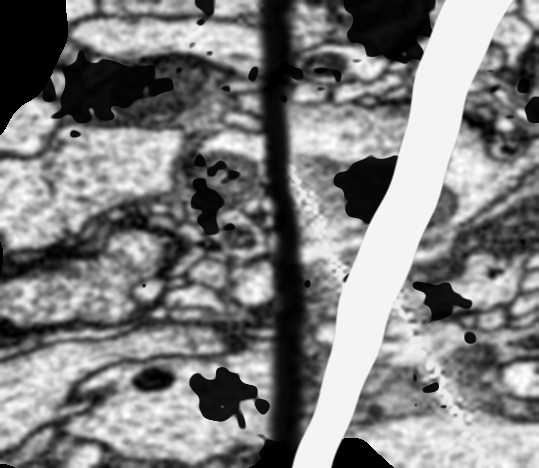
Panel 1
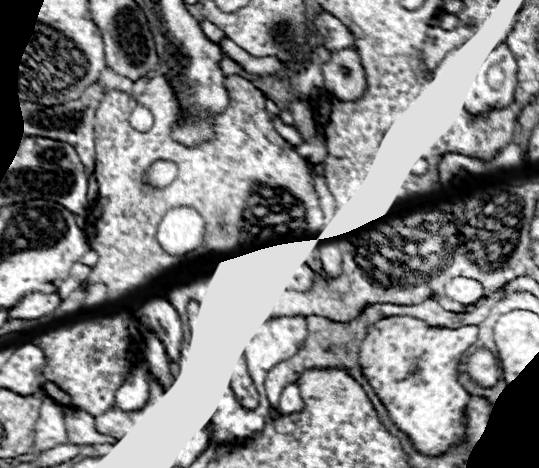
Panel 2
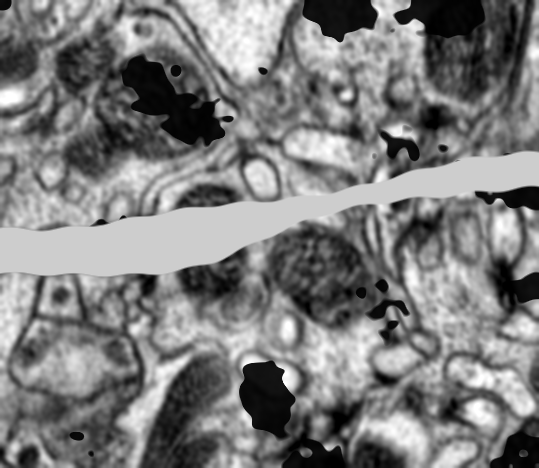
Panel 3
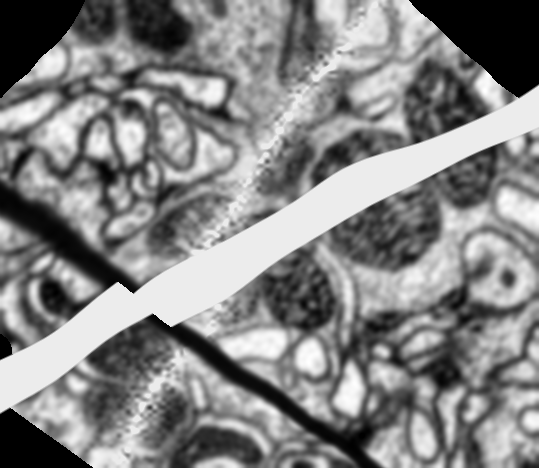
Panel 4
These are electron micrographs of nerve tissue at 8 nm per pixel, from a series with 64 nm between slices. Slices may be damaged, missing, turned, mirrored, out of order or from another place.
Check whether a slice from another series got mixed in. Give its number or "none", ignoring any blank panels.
1

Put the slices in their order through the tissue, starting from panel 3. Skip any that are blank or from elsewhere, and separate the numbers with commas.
3, 2, 4

